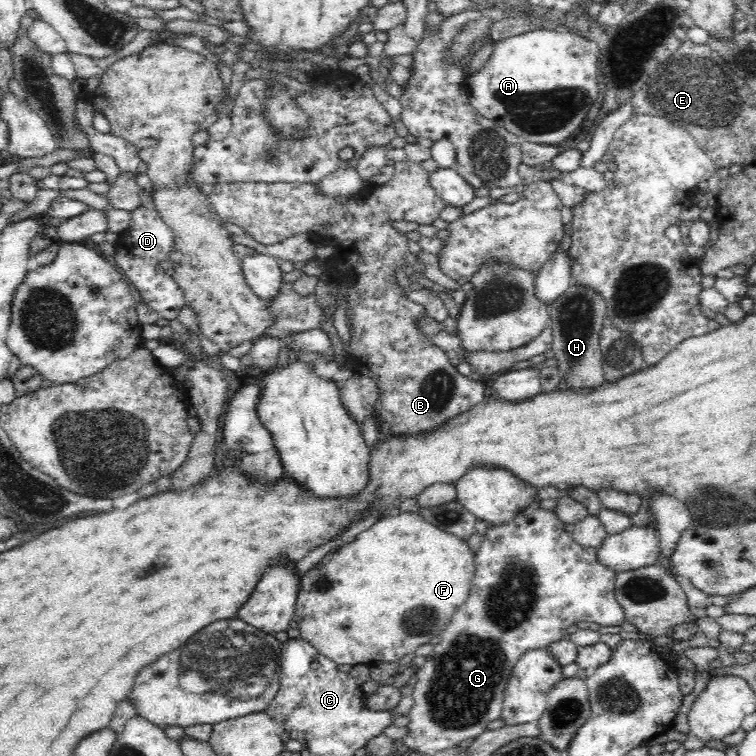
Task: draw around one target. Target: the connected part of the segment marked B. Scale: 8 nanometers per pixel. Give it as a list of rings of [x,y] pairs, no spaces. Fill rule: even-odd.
[[[411,160],[402,161],[396,164],[393,178],[384,185],[370,185],[364,187],[358,194],[354,194],[348,201],[342,202],[342,197],[330,198],[319,193],[316,185],[312,183],[293,183],[293,182],[231,182],[231,183],[218,183],[214,185],[212,193],[208,194],[208,201],[212,205],[212,209],[218,213],[224,222],[235,224],[245,228],[252,238],[262,244],[276,244],[283,241],[285,238],[306,232],[310,238],[315,241],[315,244],[321,250],[320,255],[326,262],[326,272],[334,274],[336,283],[336,302],[341,298],[346,298],[348,308],[346,317],[348,328],[350,331],[350,344],[349,354],[351,356],[351,363],[353,371],[358,372],[366,377],[374,379],[378,383],[378,390],[380,392],[378,401],[374,408],[376,409],[376,416],[384,422],[388,422],[390,432],[396,436],[416,436],[416,434],[429,434],[432,430],[436,431],[440,426],[444,426],[446,422],[450,422],[450,418],[456,418],[456,414],[464,414],[464,410],[470,410],[474,406],[480,405],[485,399],[486,394],[484,381],[474,381],[466,376],[459,374],[456,367],[450,363],[451,353],[446,353],[437,345],[433,344],[430,336],[420,332],[419,326],[415,323],[417,318],[425,315],[424,307],[421,304],[416,304],[408,300],[405,295],[405,290],[408,289],[405,283],[402,271],[406,268],[405,254],[408,253],[406,232],[400,232],[395,226],[391,225],[392,221],[408,221],[415,222],[416,224],[432,224],[432,222],[439,217],[440,211],[447,206],[447,204],[440,198],[439,194],[430,186],[429,183],[430,173],[428,173],[421,164],[412,162]]]

